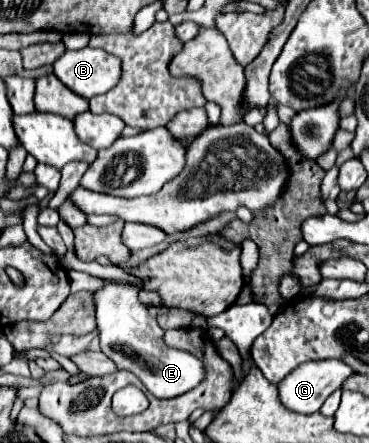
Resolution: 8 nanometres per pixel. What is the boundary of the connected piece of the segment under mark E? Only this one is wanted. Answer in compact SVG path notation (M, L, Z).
M107 282L93 292L97 306L97 328L101 336L101 352L117 362L121 370L131 370L155 398L175 398L195 388L203 380L203 364L185 350L165 346L163 330L139 302L141 286Z

